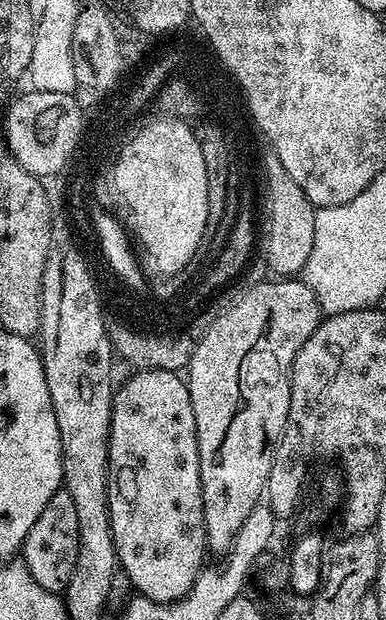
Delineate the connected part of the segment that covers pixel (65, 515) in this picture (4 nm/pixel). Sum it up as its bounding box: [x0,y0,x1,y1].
[21,488,79,595]

